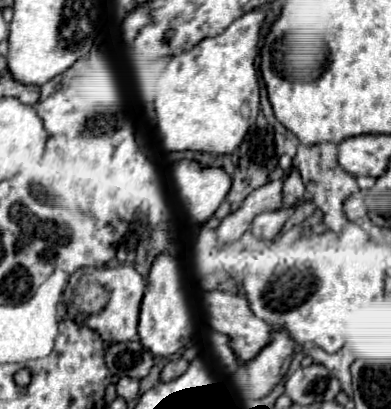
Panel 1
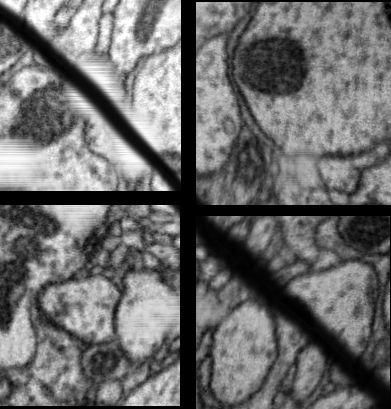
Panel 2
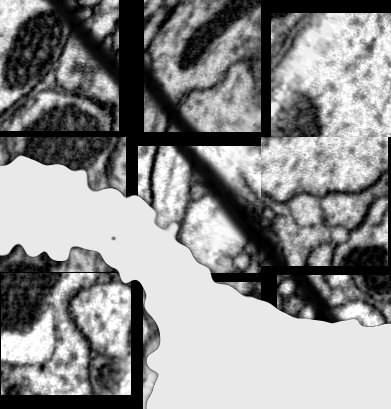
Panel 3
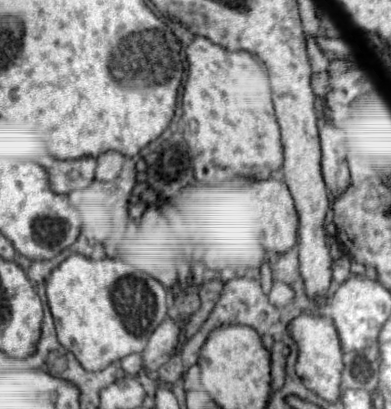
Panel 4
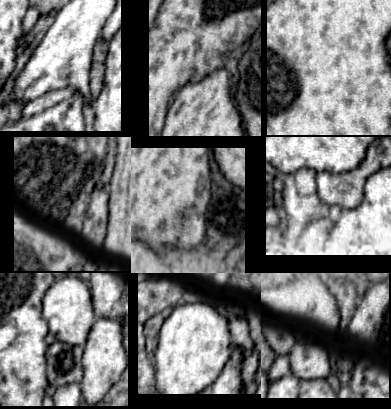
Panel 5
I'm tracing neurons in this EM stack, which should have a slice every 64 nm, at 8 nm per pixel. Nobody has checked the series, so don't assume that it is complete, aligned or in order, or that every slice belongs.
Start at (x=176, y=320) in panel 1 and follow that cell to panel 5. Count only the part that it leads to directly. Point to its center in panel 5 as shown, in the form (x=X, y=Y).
(x=103, y=359)

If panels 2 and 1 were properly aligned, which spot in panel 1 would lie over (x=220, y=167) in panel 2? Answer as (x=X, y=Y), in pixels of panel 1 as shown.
(x=234, y=158)

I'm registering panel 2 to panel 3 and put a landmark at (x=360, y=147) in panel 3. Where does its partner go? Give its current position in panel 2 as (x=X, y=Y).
(x=351, y=112)

